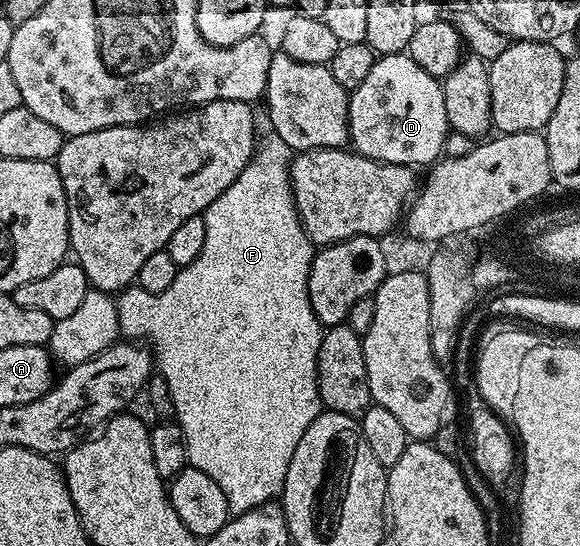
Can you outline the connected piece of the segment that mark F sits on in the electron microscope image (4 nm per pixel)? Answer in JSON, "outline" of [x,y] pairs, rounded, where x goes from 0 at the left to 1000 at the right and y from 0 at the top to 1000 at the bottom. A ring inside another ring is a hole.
{"outline":[[[464,242],[460,249],[447,253],[441,277],[424,299],[417,321],[410,321],[410,328],[403,328],[403,335],[397,335],[397,342],[390,342],[390,350],[383,350],[383,357],[376,357],[376,364],[369,364],[369,372],[362,372],[362,379],[352,385],[348,396],[355,408],[355,445],[348,445],[341,474],[334,474],[334,482],[326,485],[309,487],[300,504],[300,518],[293,518],[286,533],[248,537],[248,551],[219,551],[214,540],[200,544],[209,612],[221,621],[240,621],[259,634],[267,674],[274,689],[283,692],[290,720],[297,725],[300,771],[317,793],[322,850],[348,863],[348,870],[362,870],[362,877],[369,877],[369,885],[383,892],[383,907],[390,907],[393,936],[400,943],[422,940],[462,918],[476,918],[488,905],[500,841],[507,841],[507,826],[514,821],[521,797],[528,797],[528,782],[534,782],[534,775],[541,775],[541,767],[555,753],[545,659],[548,636],[559,619],[559,603],[541,577],[541,562],[534,562],[531,538],[541,451],[521,416],[503,355],[500,310],[507,275],[493,269],[493,262],[486,262],[476,244]]]}

